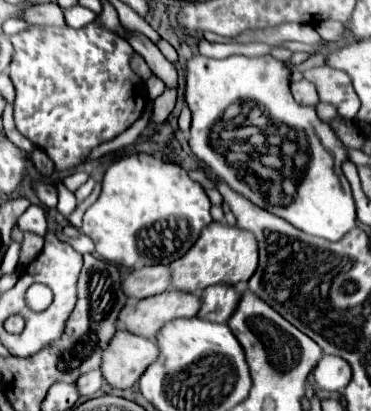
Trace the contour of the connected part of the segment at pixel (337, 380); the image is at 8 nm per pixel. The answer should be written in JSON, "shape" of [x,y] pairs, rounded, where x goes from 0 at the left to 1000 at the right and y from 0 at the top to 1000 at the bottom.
{"shape":[[[868,864],[868,873],[857,878],[857,888],[846,898],[846,922],[863,946],[922,956],[927,942],[949,922],[949,898],[922,869]]]}

